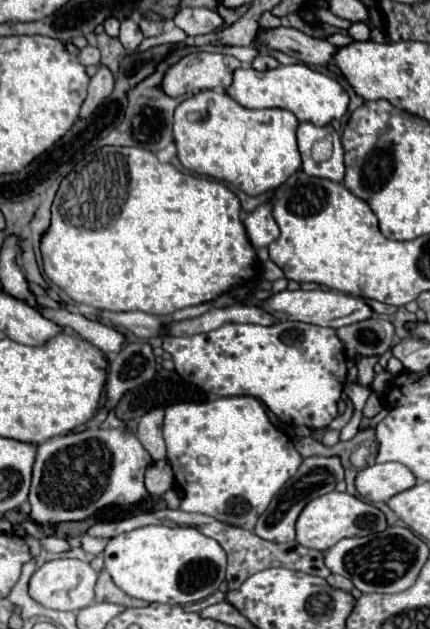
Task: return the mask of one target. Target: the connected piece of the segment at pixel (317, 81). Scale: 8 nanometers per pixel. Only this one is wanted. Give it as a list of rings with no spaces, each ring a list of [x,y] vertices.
[[[304,63],[278,65],[276,69],[268,69],[268,71],[240,67],[234,71],[232,85],[226,89],[226,93],[234,101],[238,101],[242,107],[248,107],[248,109],[280,107],[294,113],[298,121],[308,121],[320,127],[328,125],[332,119],[340,119],[348,109],[348,95],[342,89],[342,85],[336,79],[320,71],[314,71]]]

